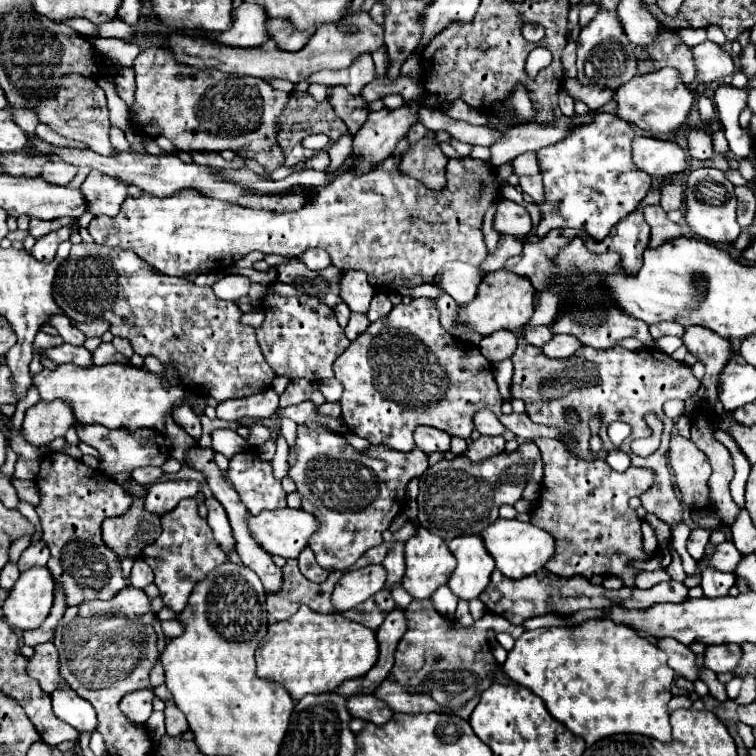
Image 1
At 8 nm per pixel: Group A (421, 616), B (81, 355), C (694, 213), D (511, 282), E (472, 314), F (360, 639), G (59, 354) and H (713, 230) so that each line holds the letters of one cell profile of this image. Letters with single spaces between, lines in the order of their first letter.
A
B G
C H
D E
F

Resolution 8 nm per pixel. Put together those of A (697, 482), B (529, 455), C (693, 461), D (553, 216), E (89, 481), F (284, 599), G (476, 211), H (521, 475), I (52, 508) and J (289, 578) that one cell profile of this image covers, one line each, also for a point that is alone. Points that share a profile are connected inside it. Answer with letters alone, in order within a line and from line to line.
A C
B H
D
E I
F J
G

